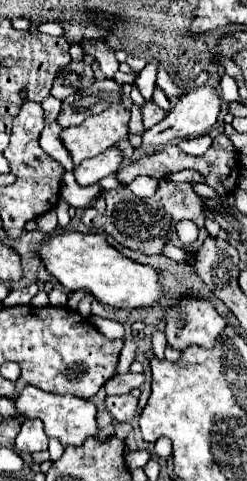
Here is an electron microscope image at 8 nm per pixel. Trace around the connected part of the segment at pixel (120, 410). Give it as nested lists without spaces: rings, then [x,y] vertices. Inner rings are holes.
[[[132,394],[122,396],[108,396],[106,398],[106,412],[110,412],[118,422],[130,422],[136,414],[138,400]]]

